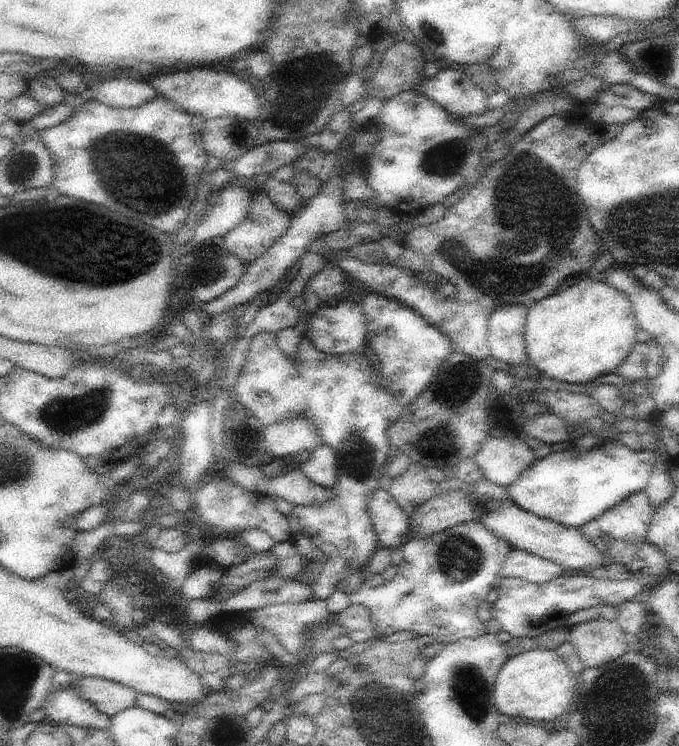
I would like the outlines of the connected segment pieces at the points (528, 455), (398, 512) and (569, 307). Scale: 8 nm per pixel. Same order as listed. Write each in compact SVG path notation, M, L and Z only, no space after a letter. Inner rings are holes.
M489 438L475 454L485 480L509 488L539 458L521 438Z
M377 488L369 500L369 516L373 520L373 528L381 548L399 550L403 542L409 540L411 518L399 508L391 492Z
M581 276L567 284L561 292L555 292L527 310L525 324L525 348L529 362L545 376L587 386L597 376L617 374L619 366L635 344L635 332L639 324L635 320L633 304L625 292L613 288L609 282L593 282L589 276Z

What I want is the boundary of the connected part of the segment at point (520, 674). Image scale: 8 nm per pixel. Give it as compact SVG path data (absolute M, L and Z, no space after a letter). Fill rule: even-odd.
M527 650L503 664L495 678L493 700L499 714L529 718L533 722L549 726L551 720L555 720L569 708L577 680L579 676L569 670L565 660L557 656L555 650Z

